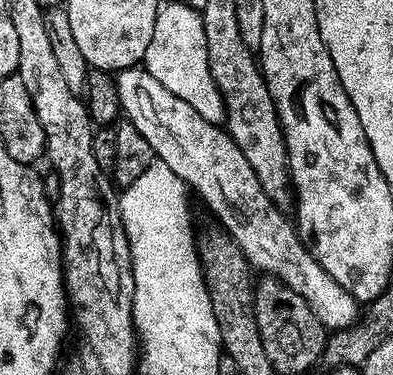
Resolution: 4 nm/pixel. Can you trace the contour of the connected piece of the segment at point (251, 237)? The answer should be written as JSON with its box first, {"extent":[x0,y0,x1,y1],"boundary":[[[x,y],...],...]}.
{"extent":[115,66,360,330],"boundary":[[[136,66],[126,68],[115,76],[115,85],[119,95],[119,106],[122,115],[129,123],[136,127],[141,134],[146,147],[154,153],[154,159],[165,162],[166,165],[177,174],[177,178],[183,180],[187,186],[199,191],[199,196],[215,211],[220,222],[227,227],[226,233],[230,239],[237,242],[237,246],[245,254],[248,265],[252,269],[260,268],[263,274],[274,274],[284,284],[288,284],[293,291],[305,302],[310,304],[315,311],[315,317],[323,323],[328,330],[338,330],[340,328],[350,328],[356,320],[360,319],[360,305],[354,296],[339,285],[334,278],[329,275],[321,265],[316,262],[314,255],[305,245],[299,241],[299,236],[295,233],[293,225],[287,221],[287,216],[282,212],[280,205],[271,200],[265,194],[263,184],[257,178],[253,166],[249,164],[249,158],[245,158],[243,151],[233,142],[231,135],[220,127],[219,124],[210,124],[206,121],[185,98],[177,98],[153,74],[149,74],[146,67]]]}

